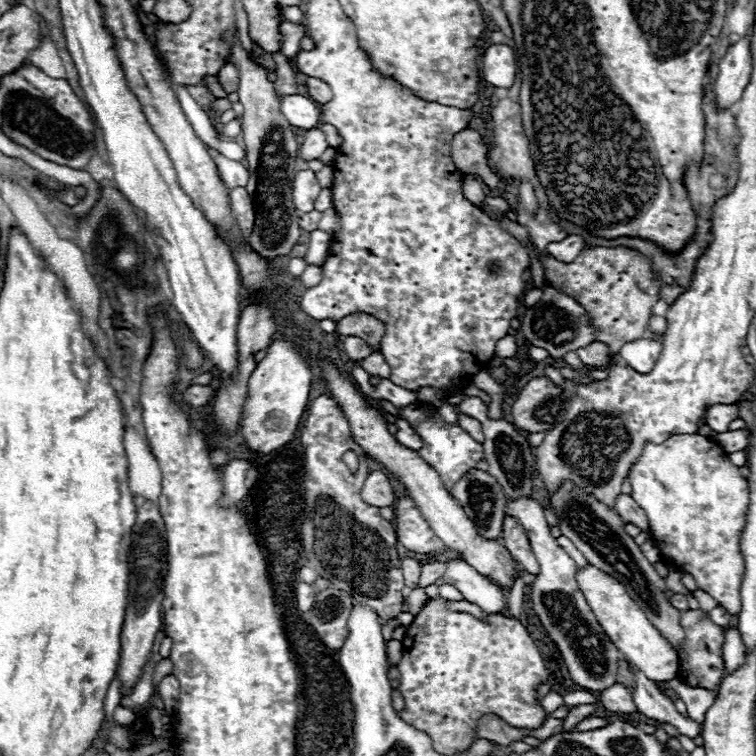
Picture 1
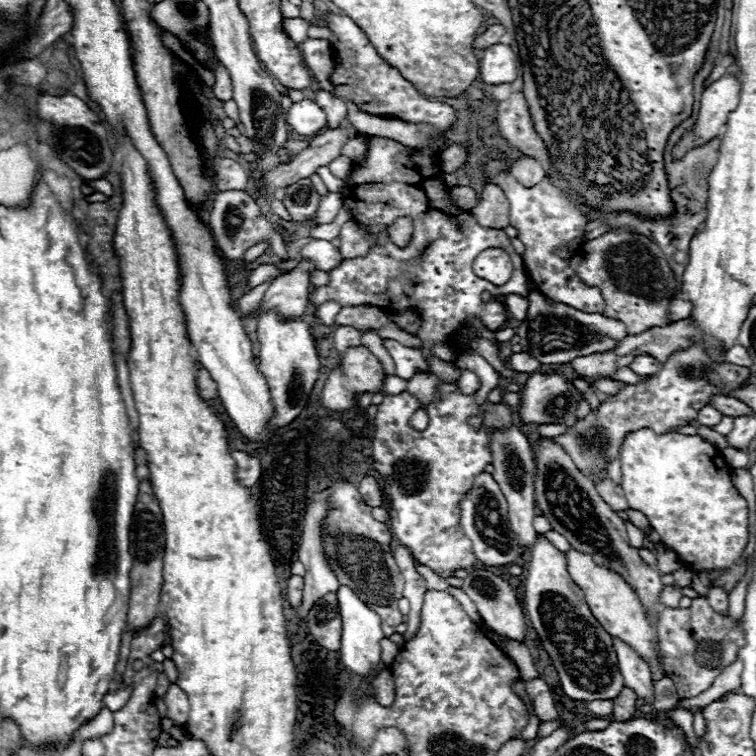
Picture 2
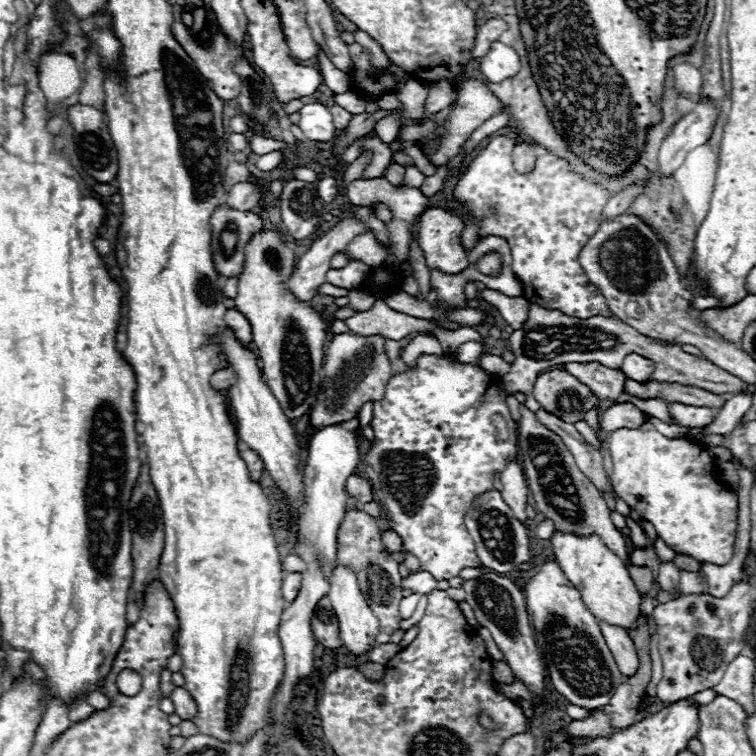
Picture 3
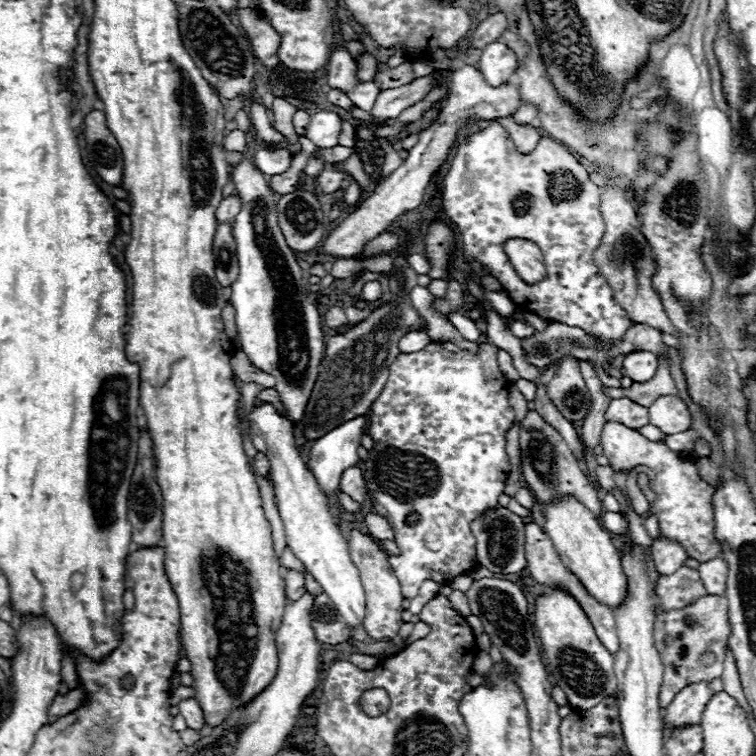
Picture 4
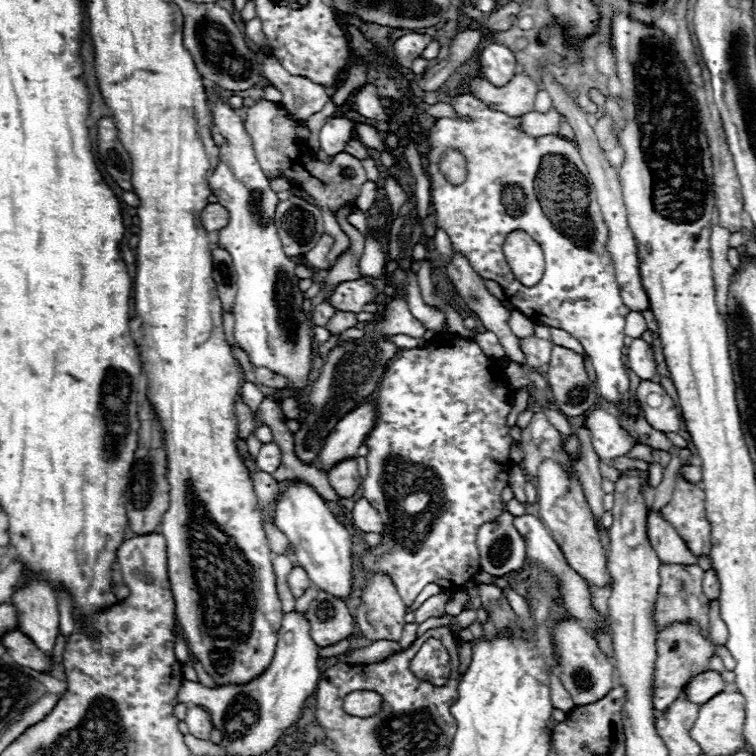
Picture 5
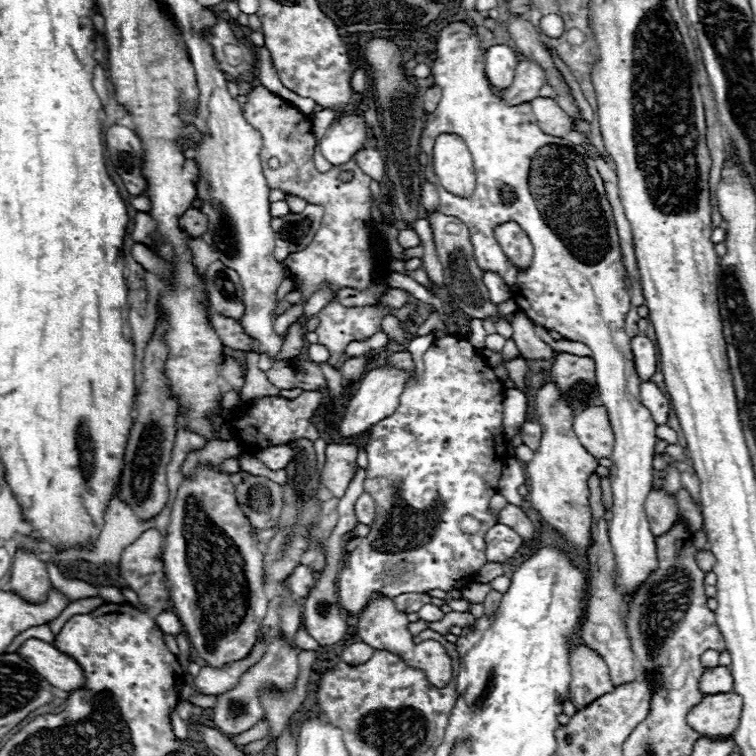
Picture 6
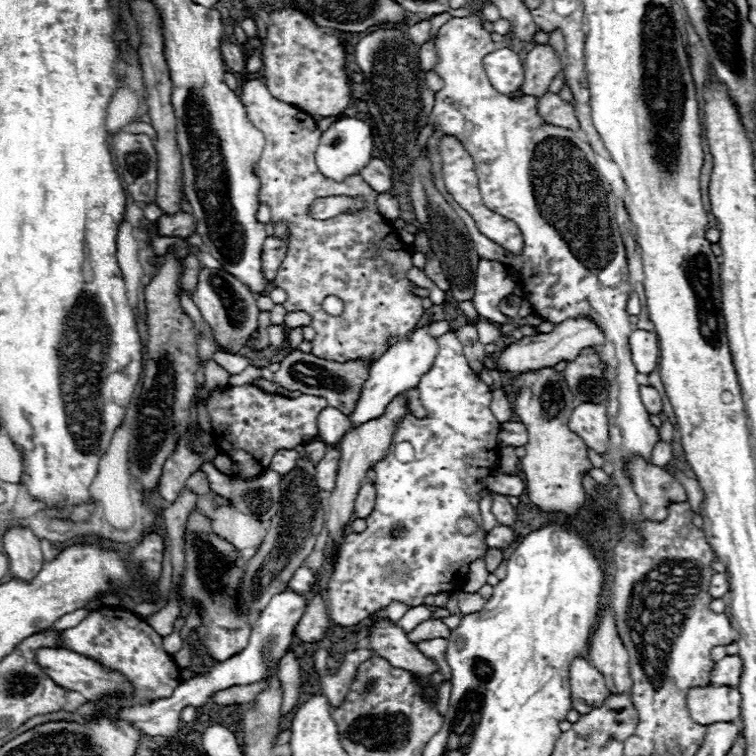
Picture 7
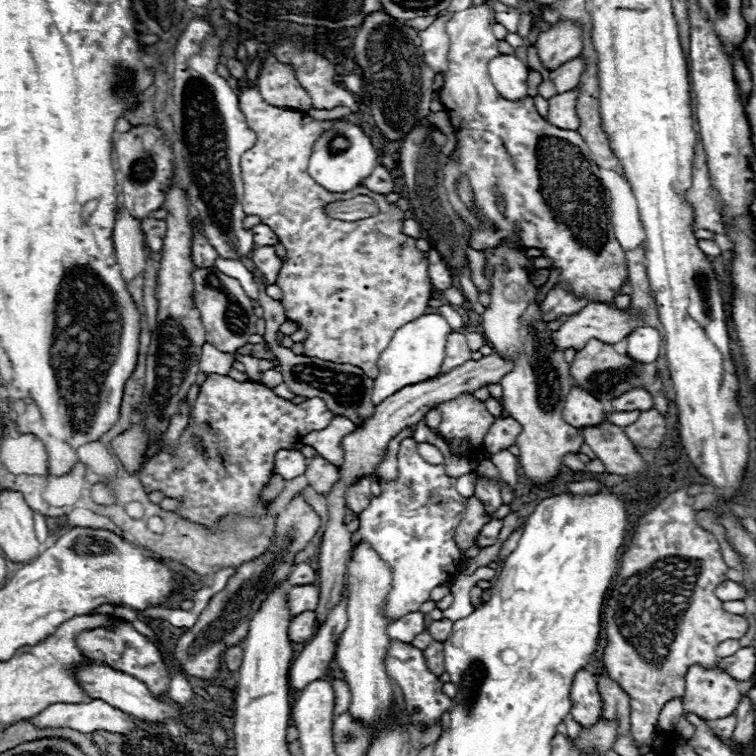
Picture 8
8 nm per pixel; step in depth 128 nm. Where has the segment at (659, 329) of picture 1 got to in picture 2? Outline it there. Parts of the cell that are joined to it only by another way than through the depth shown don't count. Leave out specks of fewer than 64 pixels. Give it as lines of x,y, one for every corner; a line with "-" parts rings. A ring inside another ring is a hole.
672,300
668,312
670,312
668,314
670,316
670,322
678,322
678,320
684,320
692,312
692,304
690,302
684,302
684,300

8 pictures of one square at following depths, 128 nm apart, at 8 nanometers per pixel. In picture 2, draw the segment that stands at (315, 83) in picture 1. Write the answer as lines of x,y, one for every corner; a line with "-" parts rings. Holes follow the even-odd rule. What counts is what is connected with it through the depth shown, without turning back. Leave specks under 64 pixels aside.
318,90
314,102
326,112
326,116
328,116
328,126
330,126
330,128
336,128
338,122
346,116
346,104
344,104
340,98
336,98
336,96
332,96
330,92
326,92
326,90

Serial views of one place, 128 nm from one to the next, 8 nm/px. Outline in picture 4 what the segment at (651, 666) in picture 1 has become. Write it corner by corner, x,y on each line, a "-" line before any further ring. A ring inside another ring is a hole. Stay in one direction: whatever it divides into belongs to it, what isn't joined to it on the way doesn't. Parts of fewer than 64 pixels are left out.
566,498
558,506
544,508
544,514
546,514
544,532
550,536
554,550
560,554
562,564
582,582
588,594
594,596
600,604
606,604
610,610
622,606
628,592
628,578
622,570
620,552
614,548
610,534
592,516
592,512
584,508
578,500

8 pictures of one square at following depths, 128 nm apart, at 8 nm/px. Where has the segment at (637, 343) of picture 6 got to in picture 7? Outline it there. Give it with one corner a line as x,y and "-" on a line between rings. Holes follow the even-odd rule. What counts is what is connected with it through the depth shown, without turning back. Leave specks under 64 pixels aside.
634,330
630,334
632,362
638,372
650,374
658,366
658,338
654,332

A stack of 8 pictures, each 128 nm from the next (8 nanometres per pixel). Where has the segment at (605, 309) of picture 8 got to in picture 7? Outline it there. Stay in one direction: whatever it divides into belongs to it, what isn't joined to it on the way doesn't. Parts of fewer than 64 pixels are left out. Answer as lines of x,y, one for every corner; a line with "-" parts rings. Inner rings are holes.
578,318
578,320
564,320
550,334
538,334
538,336
526,336
524,340
518,340
510,344
506,350
502,350
496,356
496,368
498,370
508,370
508,372
526,372
526,370
540,370
546,366
554,366
562,360
574,360
584,348
588,346
600,346
604,342
604,336
600,328
588,320
588,318

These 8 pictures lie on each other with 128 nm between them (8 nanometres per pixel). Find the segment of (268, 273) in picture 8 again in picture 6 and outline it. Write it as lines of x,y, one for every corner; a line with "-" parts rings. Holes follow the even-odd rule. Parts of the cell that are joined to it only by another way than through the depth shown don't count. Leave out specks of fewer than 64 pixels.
308,204
300,214
288,212
286,216
272,220
272,228
276,232
276,246
274,246
276,260
284,262
292,252
298,252
306,248
306,244
310,244
320,226
322,212
324,212
322,206

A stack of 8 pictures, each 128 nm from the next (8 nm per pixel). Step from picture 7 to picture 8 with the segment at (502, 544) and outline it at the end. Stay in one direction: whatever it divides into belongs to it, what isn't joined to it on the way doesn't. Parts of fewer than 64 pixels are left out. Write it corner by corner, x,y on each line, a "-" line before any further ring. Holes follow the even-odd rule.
492,520
492,522
488,522
488,524
480,530
478,548
484,548
484,546
492,546
492,544
496,544
502,524
504,524
504,520

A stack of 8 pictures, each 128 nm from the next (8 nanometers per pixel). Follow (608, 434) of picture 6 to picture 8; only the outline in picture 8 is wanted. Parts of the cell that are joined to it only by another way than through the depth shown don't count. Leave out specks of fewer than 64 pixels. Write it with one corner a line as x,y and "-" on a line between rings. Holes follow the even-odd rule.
572,388
572,392
566,398
566,406
562,410
562,418
566,424
574,428
586,428
586,426
598,426
606,422
606,410
600,400
594,400
588,392
580,388

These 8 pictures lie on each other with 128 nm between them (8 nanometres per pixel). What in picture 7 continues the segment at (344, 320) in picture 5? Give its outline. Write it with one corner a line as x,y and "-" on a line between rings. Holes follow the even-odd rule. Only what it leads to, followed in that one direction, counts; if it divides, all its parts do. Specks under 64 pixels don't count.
254,78
254,80
248,80
248,82
240,88
240,100
242,100
244,108
246,108
246,114
248,114
250,122
266,136
266,144
264,144
264,150
262,150
262,156
260,156
260,162
258,162
258,178
260,178
260,182
262,182
260,202
262,202
262,204
270,204
270,212
272,212
272,222
274,222
274,224
278,224
278,222
282,222
282,220
288,222
288,236
290,236
290,240
288,240
288,250
290,250
290,252
286,254
284,262
280,264
278,274
276,274
276,280
274,280
274,286
282,288
282,290
288,294
288,300
284,302
284,308
286,308
288,312
298,312
298,310
302,310
302,312
308,312
308,314
312,316
310,326
316,330
316,336
314,336
314,340
312,340
312,354
314,354
314,356
324,358
324,360
332,360
332,362
348,362
348,360
356,360
356,358
372,358
372,362
376,362
376,360
384,354
384,350
386,350
386,338
388,338
388,334
408,334
408,332
420,322
420,318
422,318
422,314
424,314
422,298
420,298
420,296
412,296
412,294
408,292
410,286
412,286
412,282
406,278
406,270
412,266
412,258
410,258
410,254
408,254
408,246
398,238
398,232
396,232
396,228
390,224
390,220
382,218
382,214
380,214
378,208
376,208
376,196
378,196
378,192
374,192
374,190
362,180
360,174
354,174
354,176
348,176
348,178
342,180
342,182
336,182
336,180
330,180
330,178
326,178
326,176
322,176
322,174
318,172
314,154
316,154
316,148
318,148
318,142
320,142
322,132
318,130
318,126
316,126
316,122
314,122
314,118
312,118
310,114
302,112
300,108
294,108
292,104
282,104
280,100
274,100
274,96
270,96
268,88
266,88
260,80
256,80
256,78
-
322,196
362,196
362,198
366,200
366,208
364,208
362,212
354,212
354,214
342,212
342,214
338,214
338,216
334,216
334,218
328,218
326,222
322,222
322,220
312,220
312,218
308,216
308,208
310,208
310,204
312,204
316,198
322,198
-
326,296
338,296
338,298
344,300
344,312
342,312
340,316
330,316
328,312
324,312
322,302
324,302

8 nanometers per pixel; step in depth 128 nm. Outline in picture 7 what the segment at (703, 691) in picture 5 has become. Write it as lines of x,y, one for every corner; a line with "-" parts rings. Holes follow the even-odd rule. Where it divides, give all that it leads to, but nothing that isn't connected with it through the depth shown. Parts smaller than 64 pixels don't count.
726,656
718,660
710,672
710,680
716,686
738,686
742,672
742,662
738,656

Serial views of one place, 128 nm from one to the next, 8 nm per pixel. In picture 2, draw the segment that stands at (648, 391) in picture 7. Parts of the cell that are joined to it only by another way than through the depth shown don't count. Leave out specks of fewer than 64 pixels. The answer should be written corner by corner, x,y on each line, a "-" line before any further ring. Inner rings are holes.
704,406
700,412
698,412
698,418
696,422
702,424
702,426
716,426
720,420
722,420
722,412
718,412
714,406

